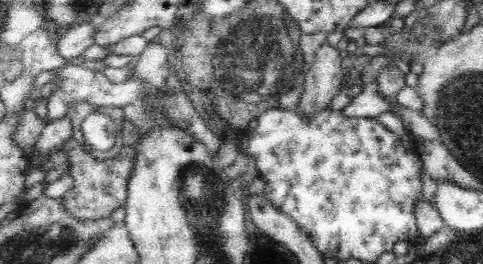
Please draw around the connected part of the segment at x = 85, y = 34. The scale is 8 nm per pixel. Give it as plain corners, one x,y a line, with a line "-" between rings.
86,22
82,25
70,26
58,41
58,52
60,56
69,61
78,60
84,51
94,45
94,35
96,35
97,25

